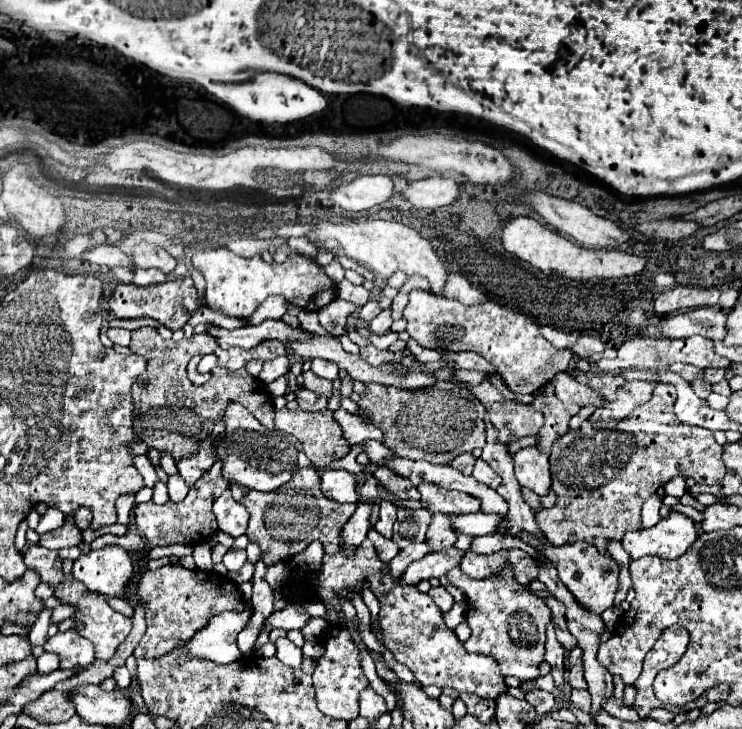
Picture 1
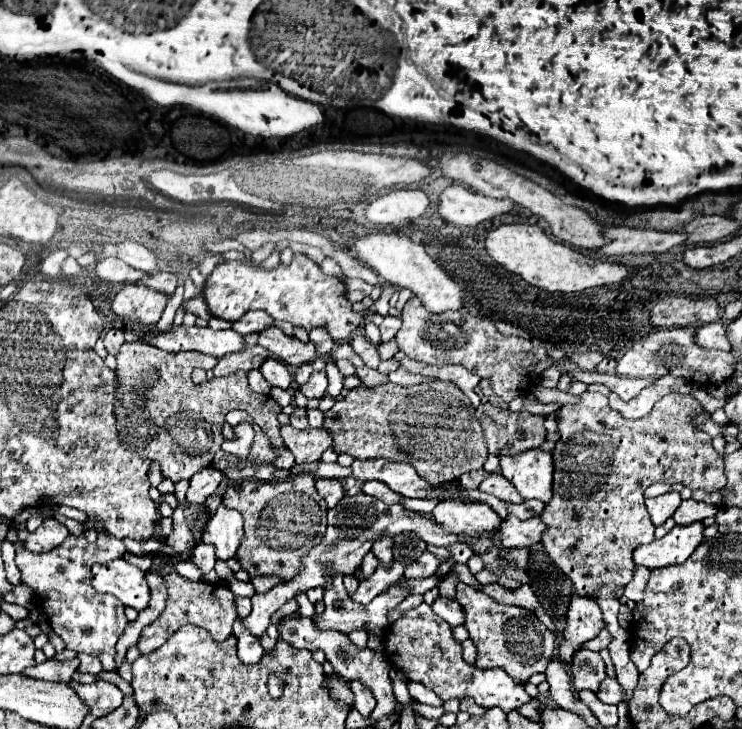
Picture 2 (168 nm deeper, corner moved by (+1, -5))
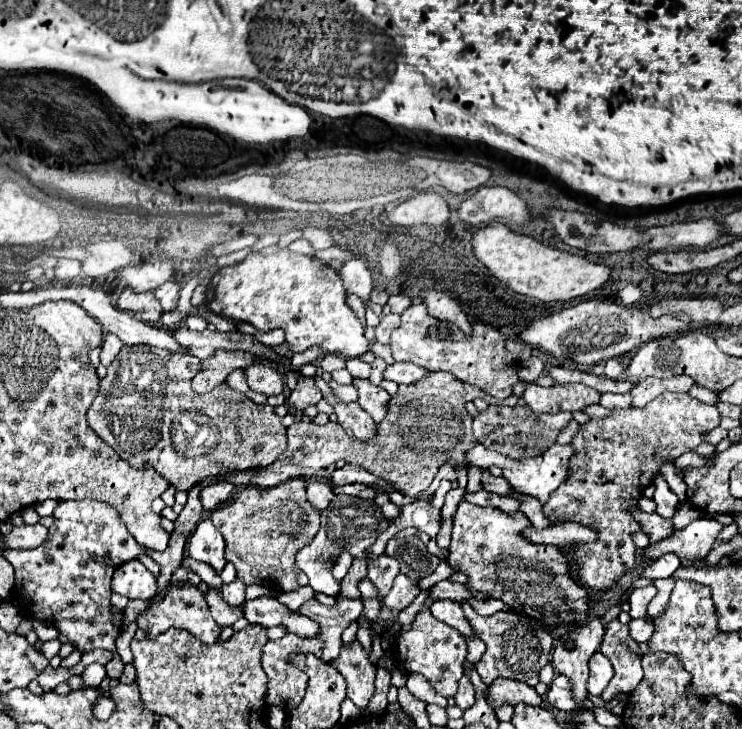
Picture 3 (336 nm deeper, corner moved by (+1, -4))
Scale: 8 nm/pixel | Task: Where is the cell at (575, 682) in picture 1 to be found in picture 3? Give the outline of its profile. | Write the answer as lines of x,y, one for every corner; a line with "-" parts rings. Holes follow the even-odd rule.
599,651
591,657
589,661
589,681
587,681
587,689
589,689
589,695
601,695
603,689
607,687
607,683
611,681
613,677
613,669
611,669
611,663
607,661
607,657
603,657

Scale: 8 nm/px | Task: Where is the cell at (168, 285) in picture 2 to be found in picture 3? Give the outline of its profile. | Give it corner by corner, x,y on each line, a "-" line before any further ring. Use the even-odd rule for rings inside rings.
169,281
169,283
165,283
163,287
159,287
159,289
155,291
155,295
157,295
157,299
161,301
161,305
163,305
165,311
175,311
177,301
179,301
179,289
181,289
179,283

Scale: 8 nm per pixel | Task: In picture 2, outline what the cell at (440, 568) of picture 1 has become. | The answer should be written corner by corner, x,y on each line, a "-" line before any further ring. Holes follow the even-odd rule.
333,576
333,588
325,590
323,602
325,602
325,610
319,616
311,616
311,620
315,622
315,626
319,626
319,630
339,630
343,634
351,634
353,630
365,630
369,634
375,636
383,636
389,628
389,620
387,620
387,612
393,610
397,604
401,604
407,596
411,594
409,588
403,588
399,584
395,584
395,588
391,586
389,590
385,590
383,594
379,594
379,598
375,598
373,602
369,602
367,606
359,606
357,602
351,602
347,590
343,588
343,578

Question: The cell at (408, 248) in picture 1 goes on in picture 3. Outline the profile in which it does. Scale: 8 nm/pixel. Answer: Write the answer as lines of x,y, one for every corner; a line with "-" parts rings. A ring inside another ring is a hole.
429,289
429,291
425,291
423,303
427,305
431,317
435,317
435,319
439,319
439,321
453,323
453,325
457,325
467,337
471,335
471,323
469,323
467,315
463,313
461,305
459,305
449,293
443,293
443,291
437,291
437,289

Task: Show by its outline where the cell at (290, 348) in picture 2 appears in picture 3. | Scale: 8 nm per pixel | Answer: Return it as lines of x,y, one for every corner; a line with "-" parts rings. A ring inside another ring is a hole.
177,327
175,329
175,339
179,341
179,345
183,345
183,349
187,349
189,355
195,355
199,359
207,359
211,357
217,349
241,349
241,351
251,351
255,355
261,357
271,357
271,359
279,359
285,367
291,365
289,359
285,359
283,355
275,355
271,353
271,349
263,343
257,343
251,335
225,335
219,331
209,331
205,329
203,333
191,331
187,327

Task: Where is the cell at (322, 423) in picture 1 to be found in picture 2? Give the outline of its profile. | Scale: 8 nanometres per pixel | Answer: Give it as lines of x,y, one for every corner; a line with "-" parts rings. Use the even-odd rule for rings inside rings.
285,424
281,426
281,436
297,464
321,460
321,454
331,446
331,434
323,428
297,430
291,424

